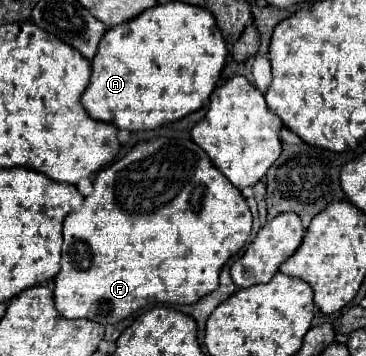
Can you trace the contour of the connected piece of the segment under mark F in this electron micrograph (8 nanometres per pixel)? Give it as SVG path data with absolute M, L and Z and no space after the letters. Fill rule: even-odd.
M158 137L152 141L138 143L130 153L126 153L122 159L108 165L106 169L102 169L96 175L94 191L84 199L80 209L72 211L64 219L64 231L62 231L64 233L64 245L62 245L64 263L62 263L60 273L56 275L56 289L54 289L56 309L66 319L90 319L100 325L114 325L140 309L150 309L150 307L156 307L162 303L192 305L192 303L200 301L204 295L212 293L220 285L218 277L220 277L224 263L244 247L244 243L250 237L250 227L252 227L252 213L248 209L246 199L242 197L242 193L236 187L232 187L232 183L228 183L228 179L224 179L224 175L220 175L220 171L212 165L208 155L194 141Z

